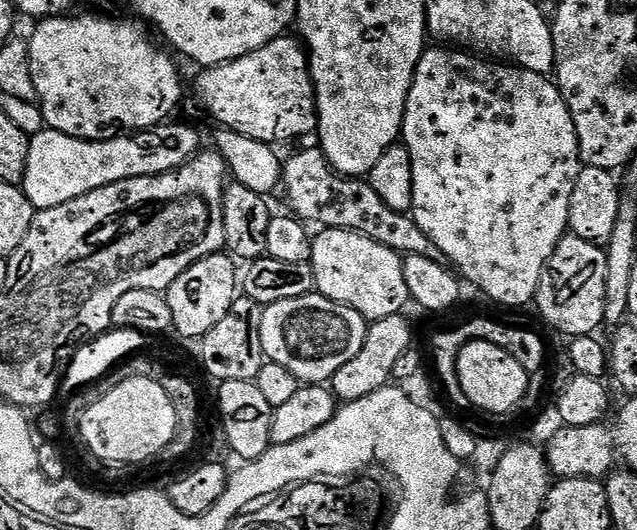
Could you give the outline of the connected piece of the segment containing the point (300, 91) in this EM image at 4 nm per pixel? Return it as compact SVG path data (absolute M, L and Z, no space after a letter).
M296 38L272 39L255 53L239 57L218 67L206 67L197 79L197 103L226 131L234 131L255 141L273 145L289 143L292 139L312 136L317 130L317 98L313 92L313 78L309 72L309 56Z

